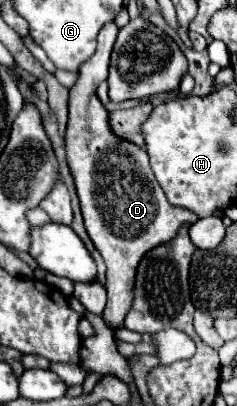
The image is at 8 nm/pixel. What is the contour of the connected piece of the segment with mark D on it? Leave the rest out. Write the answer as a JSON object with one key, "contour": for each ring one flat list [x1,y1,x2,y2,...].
{"contour":[[116,22,102,26,94,56,80,66,78,82,70,90,68,126,64,136,68,166,76,182,84,226,108,268,108,304,104,310,104,322,110,330,122,328,124,318,132,308,132,286,140,258,144,258,148,250,172,242,184,224,194,224,198,220,194,212,186,208,174,208,166,200,164,190,152,174,146,150,132,142,124,142,124,138,116,138,116,134,112,134,112,126,108,126,110,112,98,100,96,88,102,80,108,78,108,62,116,36]]}

